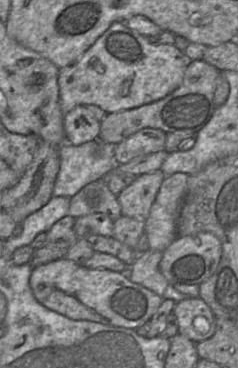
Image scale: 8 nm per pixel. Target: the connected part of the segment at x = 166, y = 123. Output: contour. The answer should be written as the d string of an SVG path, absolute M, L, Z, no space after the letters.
M202 60L191 61L185 69L181 84L164 98L133 109L109 113L100 121L98 139L103 143L118 144L144 128L155 128L165 133L196 134L211 118L214 92L221 72Z

